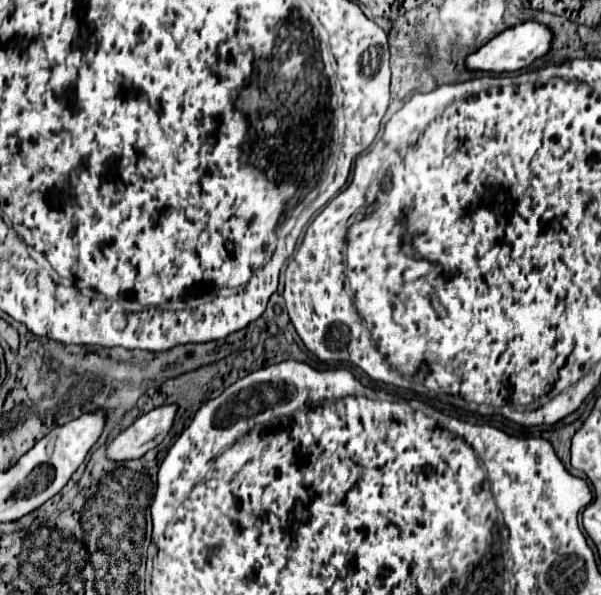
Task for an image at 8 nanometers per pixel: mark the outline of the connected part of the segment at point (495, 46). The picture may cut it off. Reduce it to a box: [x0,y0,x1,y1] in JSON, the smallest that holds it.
[466,21,554,73]

